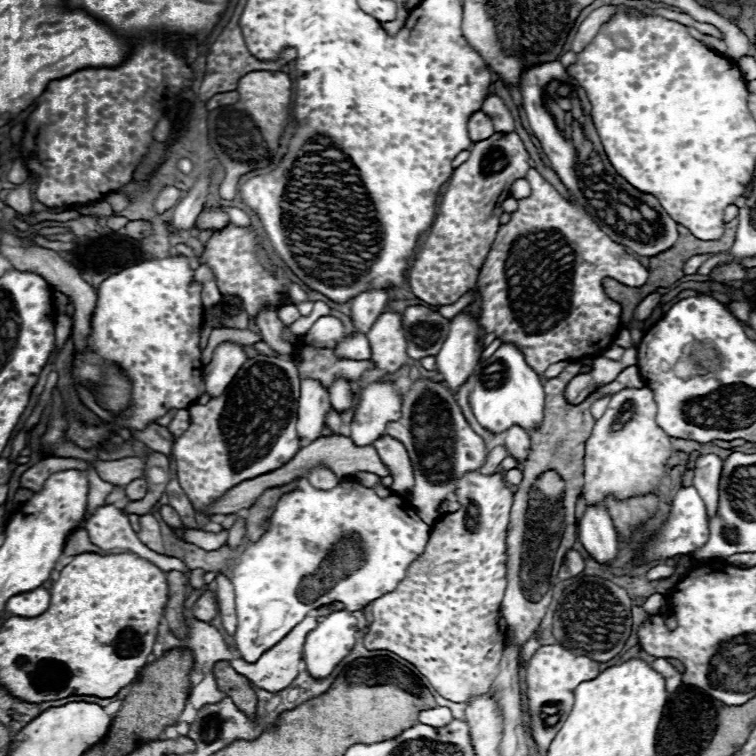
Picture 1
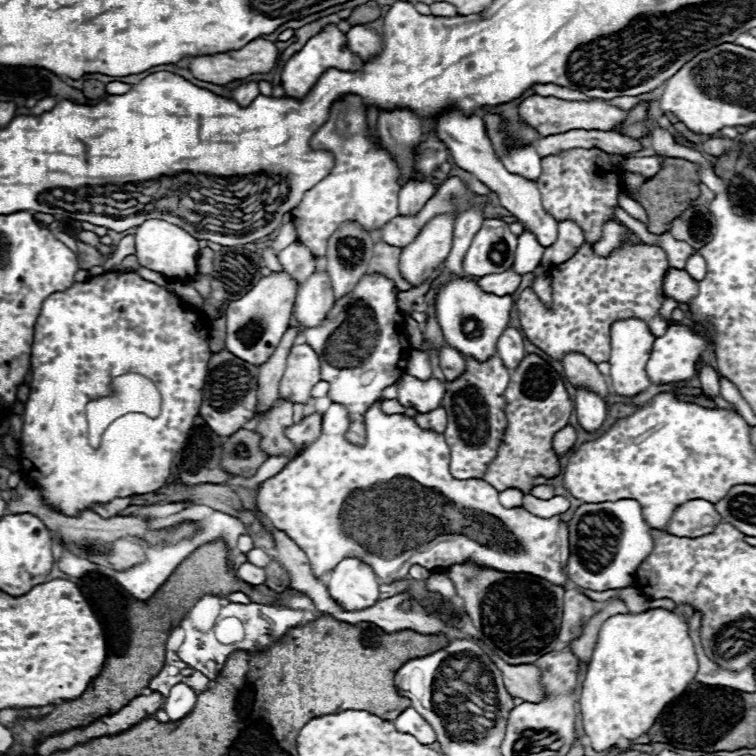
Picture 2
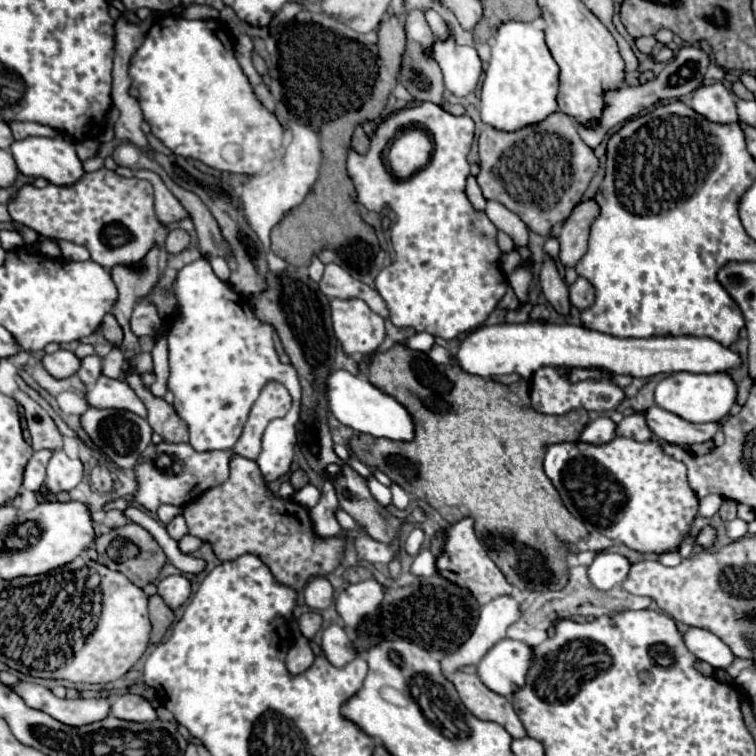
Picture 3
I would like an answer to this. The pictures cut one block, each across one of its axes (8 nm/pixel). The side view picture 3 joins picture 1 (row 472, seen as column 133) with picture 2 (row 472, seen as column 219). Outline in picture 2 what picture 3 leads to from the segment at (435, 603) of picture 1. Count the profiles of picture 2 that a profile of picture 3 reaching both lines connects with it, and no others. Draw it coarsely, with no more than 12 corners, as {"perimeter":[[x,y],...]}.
{"perimeter":[[466,358],[442,408],[454,478],[482,478],[508,428],[510,374]]}

